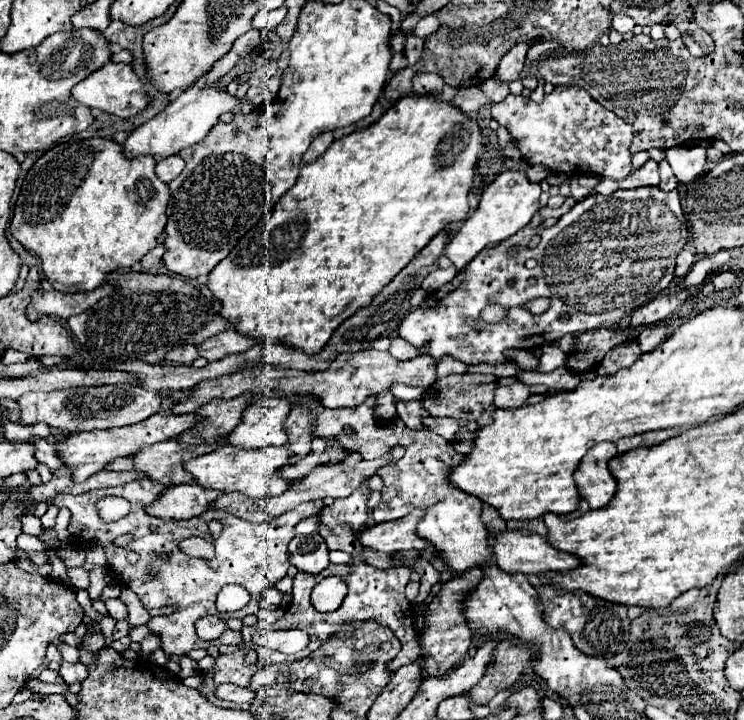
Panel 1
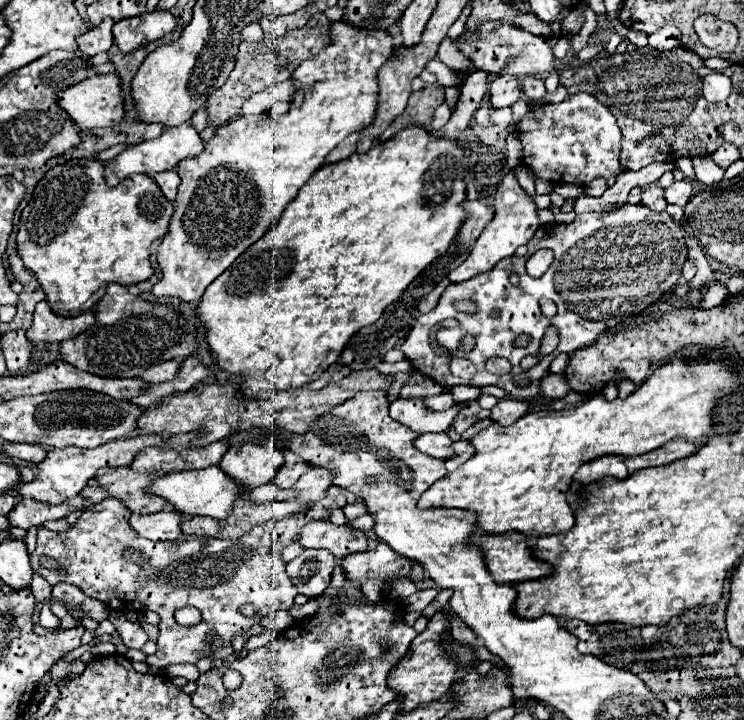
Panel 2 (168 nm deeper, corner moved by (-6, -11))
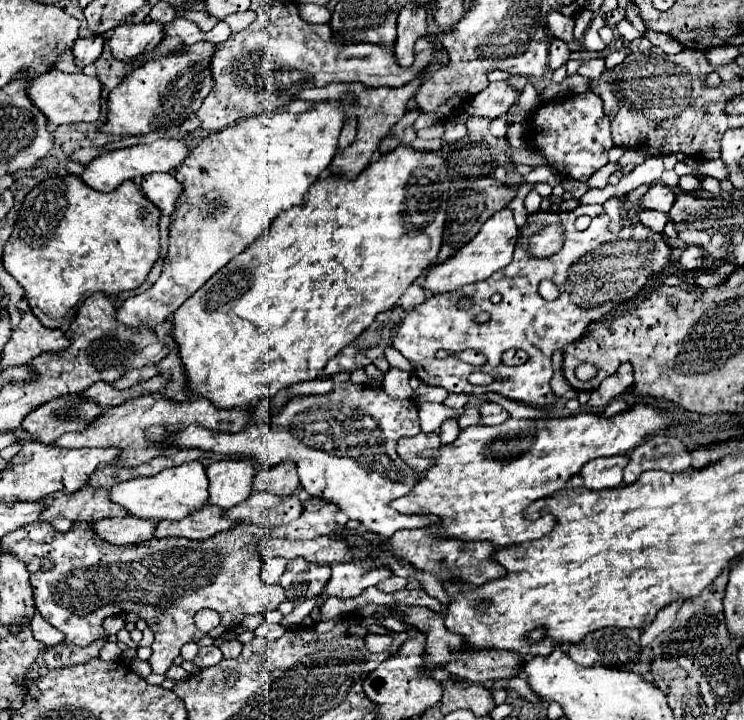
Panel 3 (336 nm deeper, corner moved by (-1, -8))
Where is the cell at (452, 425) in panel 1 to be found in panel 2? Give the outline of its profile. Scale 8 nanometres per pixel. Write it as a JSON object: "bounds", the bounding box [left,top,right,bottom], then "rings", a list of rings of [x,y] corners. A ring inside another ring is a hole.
{"bounds":[414,432,454,458],"rings":[[[438,432],[438,434],[420,434],[416,440],[414,440],[414,446],[418,450],[422,450],[424,454],[428,456],[434,456],[434,458],[450,458],[454,456],[454,450],[452,450],[452,440],[446,432]]]}

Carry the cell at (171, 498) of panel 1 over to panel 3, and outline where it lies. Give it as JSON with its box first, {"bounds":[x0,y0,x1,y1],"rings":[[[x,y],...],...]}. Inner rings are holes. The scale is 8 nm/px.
{"bounds":[89,517,155,545],"rings":[[[115,517],[115,519],[101,519],[95,523],[91,521],[89,527],[105,543],[131,545],[131,543],[149,541],[153,537],[155,523],[149,519],[137,519],[137,517]]]}

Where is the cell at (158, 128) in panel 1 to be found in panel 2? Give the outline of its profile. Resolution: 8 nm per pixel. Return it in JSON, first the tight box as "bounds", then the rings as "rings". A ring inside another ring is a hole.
{"bounds":[106,122,204,186],"rings":[[[186,122],[186,124],[180,124],[180,126],[174,126],[174,128],[166,128],[158,138],[154,140],[144,140],[140,144],[134,144],[134,146],[128,146],[124,152],[120,152],[116,158],[112,158],[108,164],[106,164],[106,182],[108,186],[116,186],[120,180],[124,180],[126,176],[130,174],[150,174],[154,176],[156,172],[164,172],[164,170],[174,170],[176,164],[188,156],[196,156],[204,150],[204,142],[198,134],[198,130]]]}

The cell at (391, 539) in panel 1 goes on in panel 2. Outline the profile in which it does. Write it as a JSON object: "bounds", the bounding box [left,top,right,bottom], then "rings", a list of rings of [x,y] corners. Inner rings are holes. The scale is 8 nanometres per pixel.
{"bounds":[342,544,414,582],"rings":[[[378,544],[374,550],[366,552],[354,552],[354,556],[346,556],[342,566],[346,570],[346,576],[358,582],[364,582],[366,578],[398,578],[408,576],[414,562],[410,562],[406,556],[398,556],[388,544]]]}

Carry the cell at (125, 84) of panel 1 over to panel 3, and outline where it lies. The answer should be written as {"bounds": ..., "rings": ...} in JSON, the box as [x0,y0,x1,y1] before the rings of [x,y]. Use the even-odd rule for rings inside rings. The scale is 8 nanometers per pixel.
{"bounds":[29,69,101,125],"rings":[[[51,69],[29,83],[29,99],[47,117],[49,125],[65,125],[79,121],[97,121],[101,113],[101,83],[97,77],[85,73],[63,73]]]}

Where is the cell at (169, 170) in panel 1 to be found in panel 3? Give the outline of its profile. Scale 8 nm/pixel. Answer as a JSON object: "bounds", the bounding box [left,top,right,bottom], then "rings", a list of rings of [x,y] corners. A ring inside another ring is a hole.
{"bounds":[141,173,183,215],"rings":[[[151,173],[141,179],[141,191],[159,207],[161,215],[171,215],[177,197],[183,193],[183,185],[169,173]]]}

